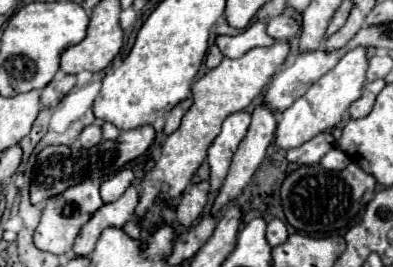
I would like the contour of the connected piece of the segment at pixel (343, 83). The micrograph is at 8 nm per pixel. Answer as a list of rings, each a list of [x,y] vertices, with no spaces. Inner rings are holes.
[[[356,47],[348,51],[334,69],[330,69],[326,75],[322,75],[302,97],[298,97],[286,111],[282,111],[282,119],[276,129],[276,145],[282,149],[294,149],[302,143],[310,141],[314,135],[334,129],[347,114],[352,101],[356,101],[362,95],[362,85],[366,81],[366,49]]]

